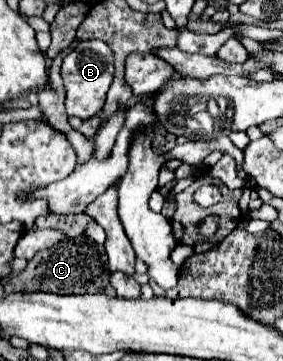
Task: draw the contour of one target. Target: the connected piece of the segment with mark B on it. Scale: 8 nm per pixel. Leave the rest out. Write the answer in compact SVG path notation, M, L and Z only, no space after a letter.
M86 40L78 42L74 50L70 50L62 62L62 80L66 88L66 114L76 118L92 118L96 112L102 110L106 102L106 92L112 84L114 76L114 54L108 48L108 44L102 44L102 40Z

